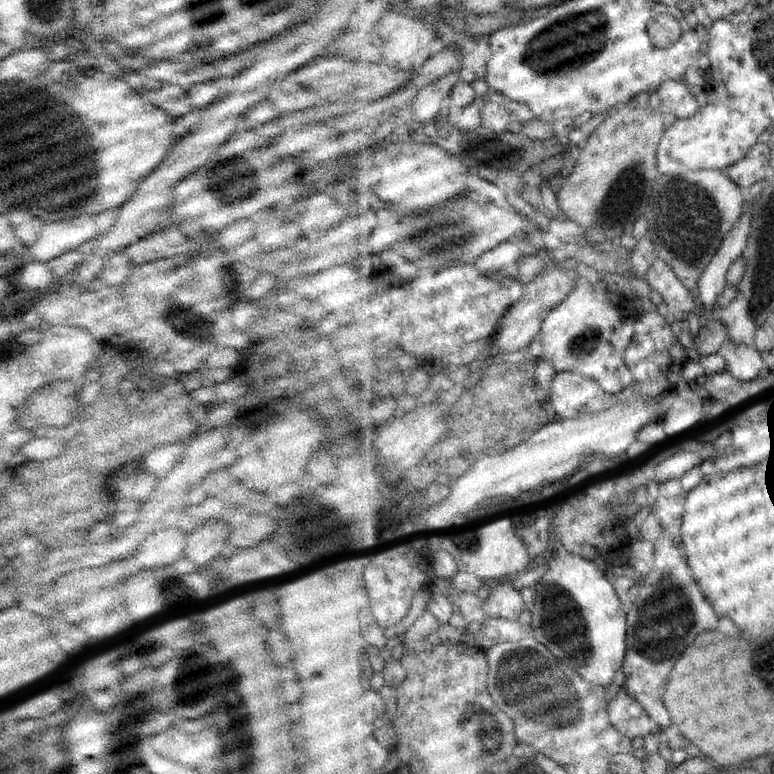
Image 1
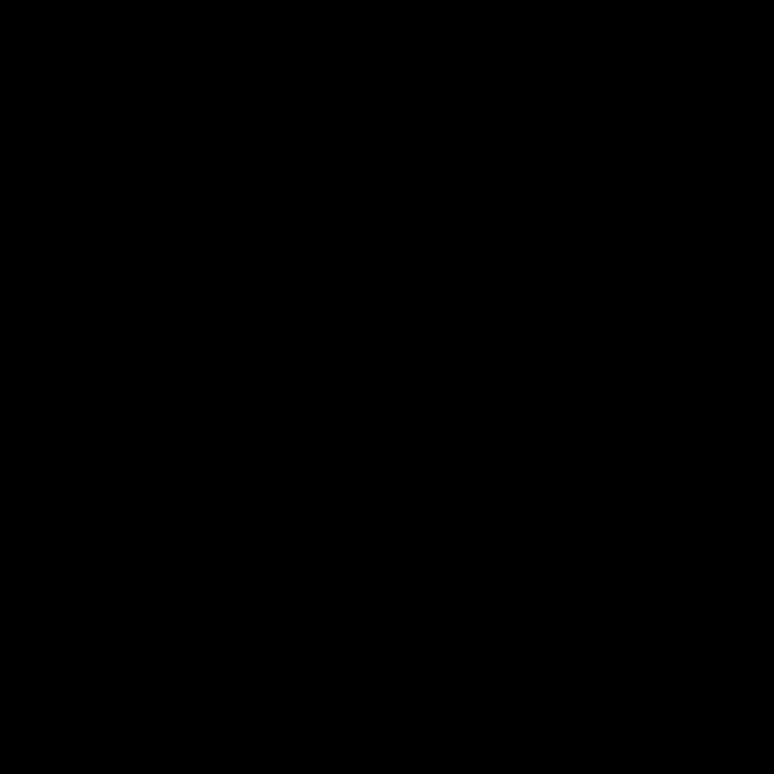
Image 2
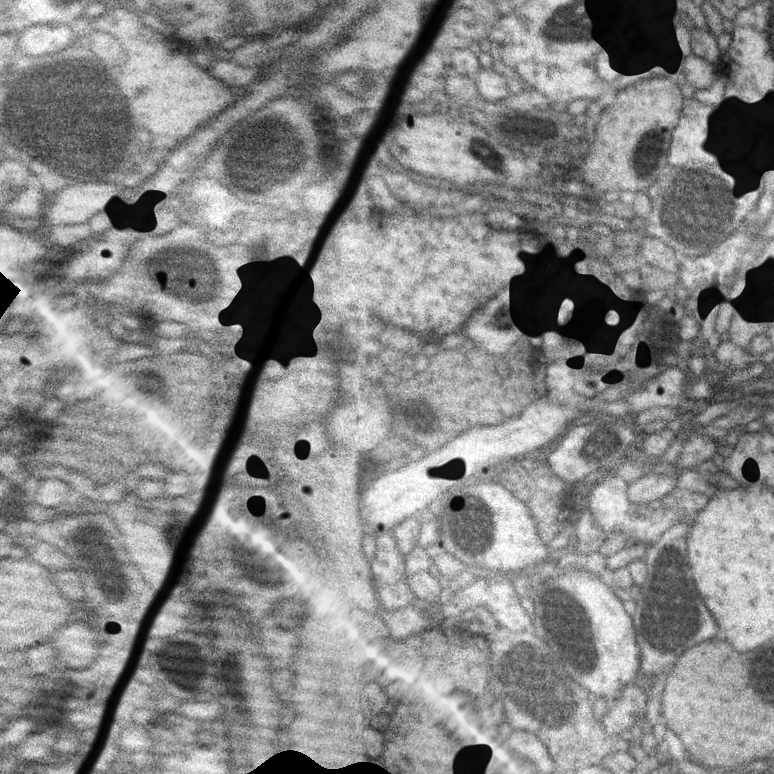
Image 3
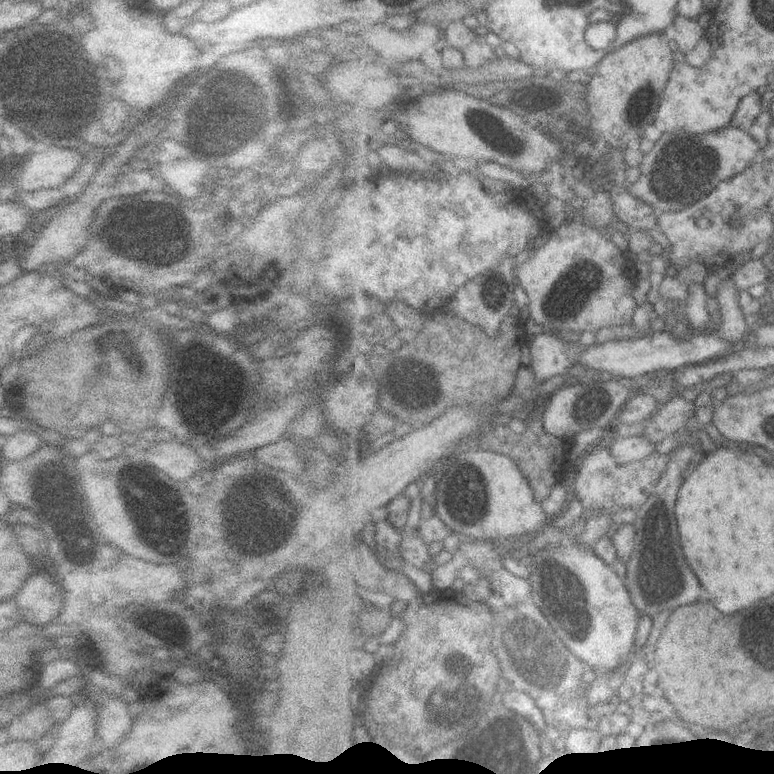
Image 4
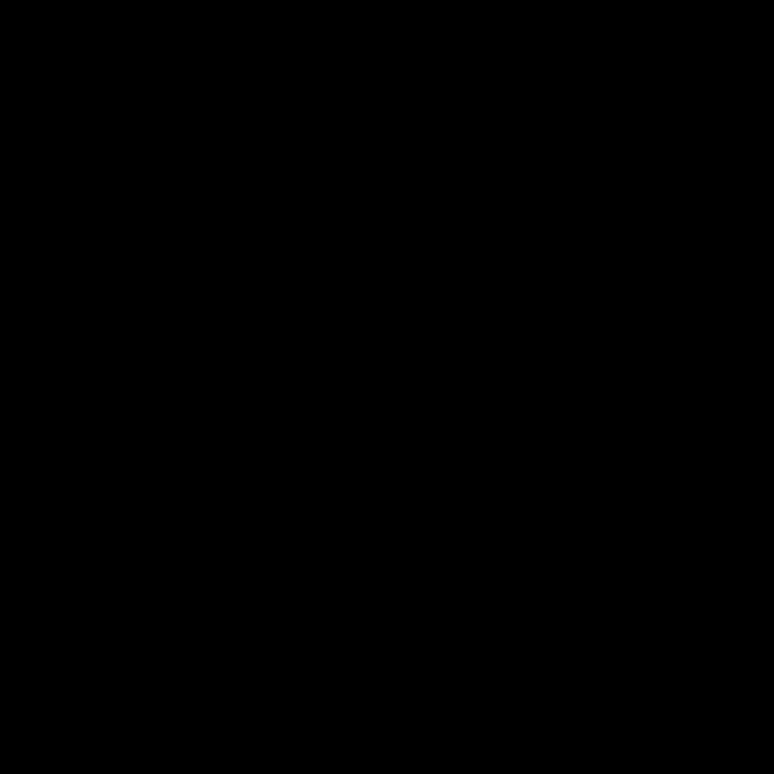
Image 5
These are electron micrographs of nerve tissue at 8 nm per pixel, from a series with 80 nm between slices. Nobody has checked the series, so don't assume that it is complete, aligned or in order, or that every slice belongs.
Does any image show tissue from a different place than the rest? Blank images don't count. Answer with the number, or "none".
none

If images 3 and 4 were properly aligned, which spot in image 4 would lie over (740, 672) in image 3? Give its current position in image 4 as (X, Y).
(730, 629)

